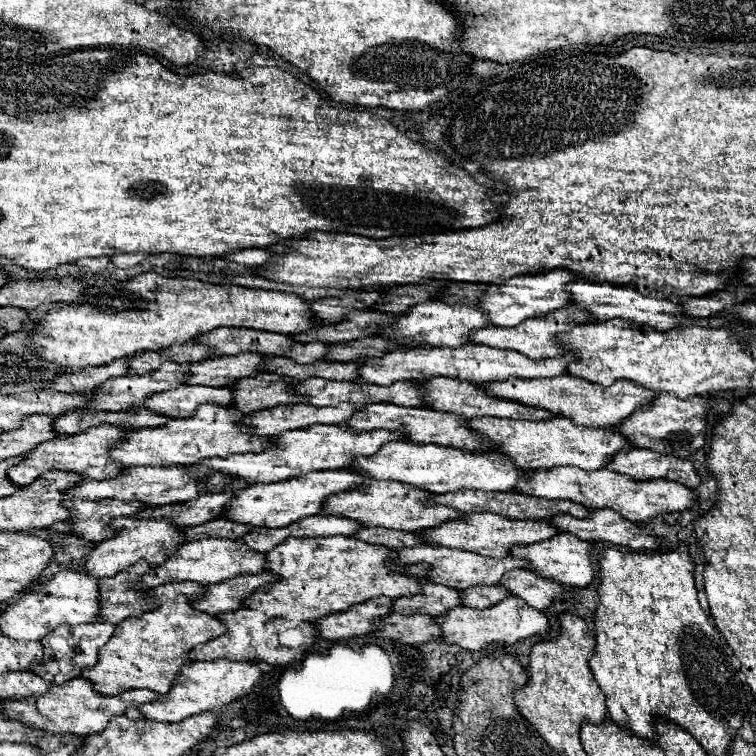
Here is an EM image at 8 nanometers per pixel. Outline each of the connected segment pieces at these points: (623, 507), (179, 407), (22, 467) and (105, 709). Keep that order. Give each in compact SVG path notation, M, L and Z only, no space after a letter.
M552 467L546 471L534 471L530 479L522 479L516 487L520 493L546 497L546 499L570 499L582 503L590 509L610 507L622 513L628 521L650 521L658 515L666 513L682 513L698 503L698 497L692 489L682 487L680 483L670 483L668 479L652 479L652 481L636 481L628 475L610 471L602 467L602 471L582 471L578 467Z
M178 387L166 393L156 393L146 399L144 407L158 411L168 417L190 417L204 403L232 405L234 391L232 387Z
M98 425L92 429L80 431L76 435L46 441L46 443L38 445L32 453L28 453L22 463L8 469L8 477L12 483L16 483L20 487L30 485L34 479L38 479L38 475L42 475L44 471L50 471L50 469L76 471L76 473L86 475L88 479L98 479L98 481L100 479L114 479L114 477L122 475L124 467L122 467L122 463L114 463L114 459L110 459L110 445L114 447L114 443L118 443L118 439L122 439L122 435L126 435L126 433L130 433L130 431L120 429L120 427L112 427L112 425Z
M80 677L64 685L52 685L50 691L40 697L32 697L24 701L4 701L2 709L10 719L24 721L26 725L44 729L48 733L74 733L74 735L86 737L86 735L106 729L108 721L116 715L124 715L128 707L140 707L144 703L156 701L158 697L162 695L158 695L156 691L146 691L146 689L130 689L118 695L100 695L94 689L94 683Z

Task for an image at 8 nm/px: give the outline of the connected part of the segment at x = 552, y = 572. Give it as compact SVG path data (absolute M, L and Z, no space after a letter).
M558 533L556 537L542 541L542 543L534 543L534 545L518 545L510 549L512 557L522 557L530 561L530 569L538 571L540 575L554 579L558 583L566 583L568 587L578 587L584 589L592 583L594 579L594 563L592 563L592 549L594 543L592 541L584 541L578 539L576 535L570 533Z

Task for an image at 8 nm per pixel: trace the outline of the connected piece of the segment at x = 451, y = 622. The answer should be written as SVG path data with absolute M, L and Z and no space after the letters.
M516 595L502 599L500 603L486 607L486 609L470 609L470 607L454 607L446 615L438 617L438 623L444 633L446 643L460 645L470 651L484 649L490 643L516 643L534 635L546 635L550 631L550 619L544 611L538 611L530 607L528 603L522 603Z

